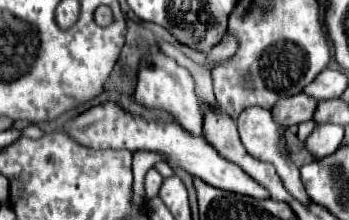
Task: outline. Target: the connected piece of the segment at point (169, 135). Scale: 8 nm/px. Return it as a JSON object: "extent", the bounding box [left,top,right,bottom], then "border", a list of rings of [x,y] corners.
{"extent":[66,103,270,199],"border":[[[104,103],[100,107],[88,109],[86,113],[78,115],[76,119],[72,119],[66,125],[66,133],[70,137],[74,137],[78,143],[82,143],[86,147],[94,147],[94,149],[128,149],[128,151],[144,149],[144,151],[156,151],[156,153],[166,155],[170,165],[184,167],[190,175],[204,179],[212,187],[232,191],[232,193],[238,193],[238,195],[248,195],[248,197],[254,197],[254,199],[268,199],[270,197],[268,189],[262,187],[260,183],[256,183],[250,175],[246,175],[236,163],[220,157],[218,151],[212,151],[212,147],[206,143],[206,139],[202,135],[200,137],[188,135],[174,121],[170,121],[170,123],[146,121],[138,115],[124,113],[114,103]]]}

